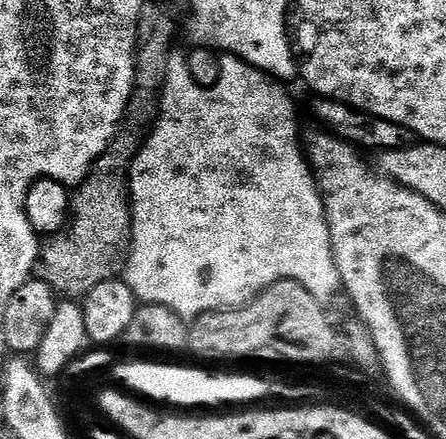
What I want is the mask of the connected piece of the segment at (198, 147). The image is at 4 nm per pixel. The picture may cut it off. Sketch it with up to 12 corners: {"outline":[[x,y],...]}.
{"outline":[[170,52],[123,279],[196,319],[342,292],[286,86]]}

